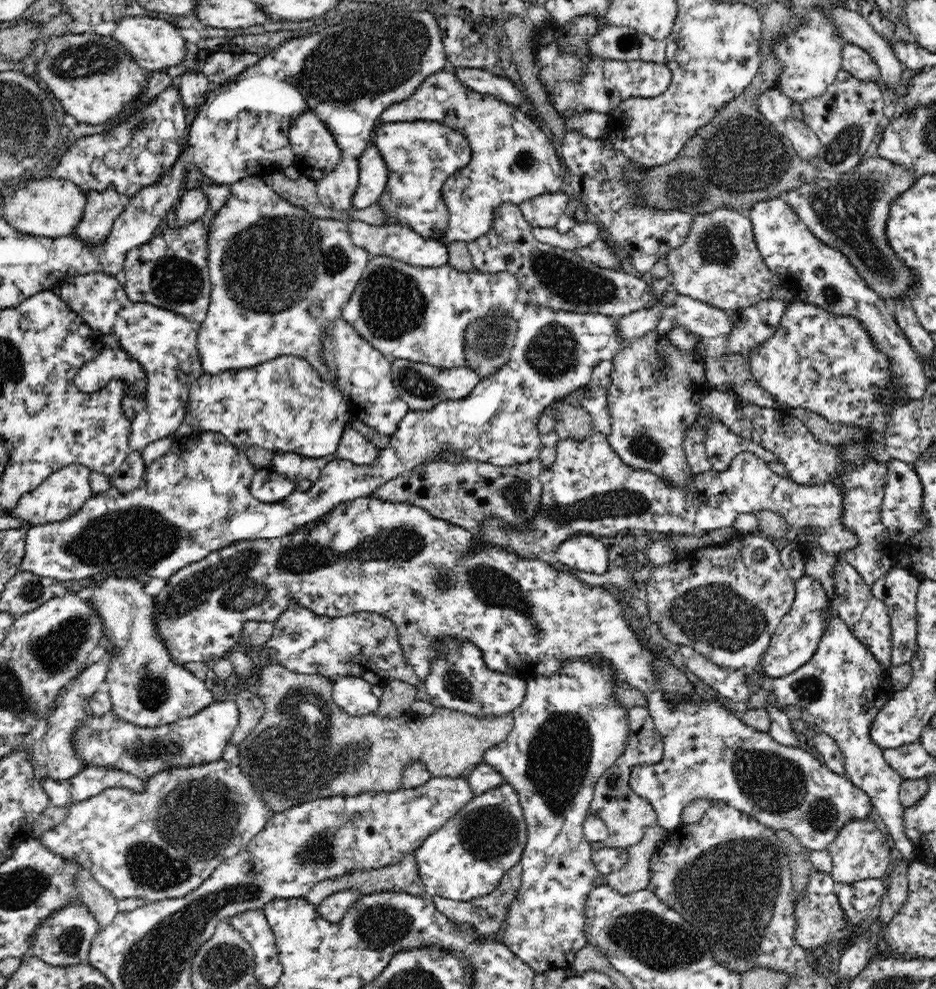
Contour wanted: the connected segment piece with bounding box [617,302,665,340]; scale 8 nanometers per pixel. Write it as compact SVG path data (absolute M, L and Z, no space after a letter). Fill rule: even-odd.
M657 302L648 308L620 317L617 322L617 335L622 340L628 340L640 338L647 332L654 331L664 310L664 305Z

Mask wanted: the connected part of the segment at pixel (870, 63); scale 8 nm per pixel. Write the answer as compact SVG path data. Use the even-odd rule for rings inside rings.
M850 43L841 48L841 68L860 80L874 81L880 74L880 67L870 53Z

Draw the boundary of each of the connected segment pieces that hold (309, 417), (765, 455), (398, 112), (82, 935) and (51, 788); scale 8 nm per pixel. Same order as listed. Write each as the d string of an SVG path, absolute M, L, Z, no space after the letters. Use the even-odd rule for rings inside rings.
M289 355L252 368L222 372L216 376L203 375L192 384L188 409L198 421L201 432L220 433L236 448L246 450L250 446L259 446L273 453L294 452L310 458L320 458L336 452L347 425L354 420L349 405L339 388L325 382L308 361Z
M721 422L708 424L706 435L708 436L705 438L704 446L712 471L722 472L728 468L733 456L738 455L740 451L748 451L764 459L764 462L774 473L787 476L786 467L782 460L776 456L776 453L766 450L754 441L733 434L728 426L721 424Z
M452 70L427 76L407 99L385 108L380 120L384 123L438 122L466 137L471 148L470 162L449 176L442 188L442 199L449 212L449 221L441 236L445 244L467 243L488 234L498 206L506 202L519 205L546 193L558 193L564 184L566 168L546 129L516 105L466 88Z
M74 902L48 915L35 928L29 942L33 956L52 966L68 966L88 963L90 946L100 926L95 916L82 902Z
M84 766L82 772L78 772L70 779L42 778L40 783L51 804L64 808L70 808L92 796L98 796L106 788L127 788L132 792L142 792L146 788L144 781L133 774L101 766Z

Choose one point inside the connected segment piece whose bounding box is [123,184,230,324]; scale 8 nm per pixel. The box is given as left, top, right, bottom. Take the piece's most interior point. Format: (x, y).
(171, 271)

